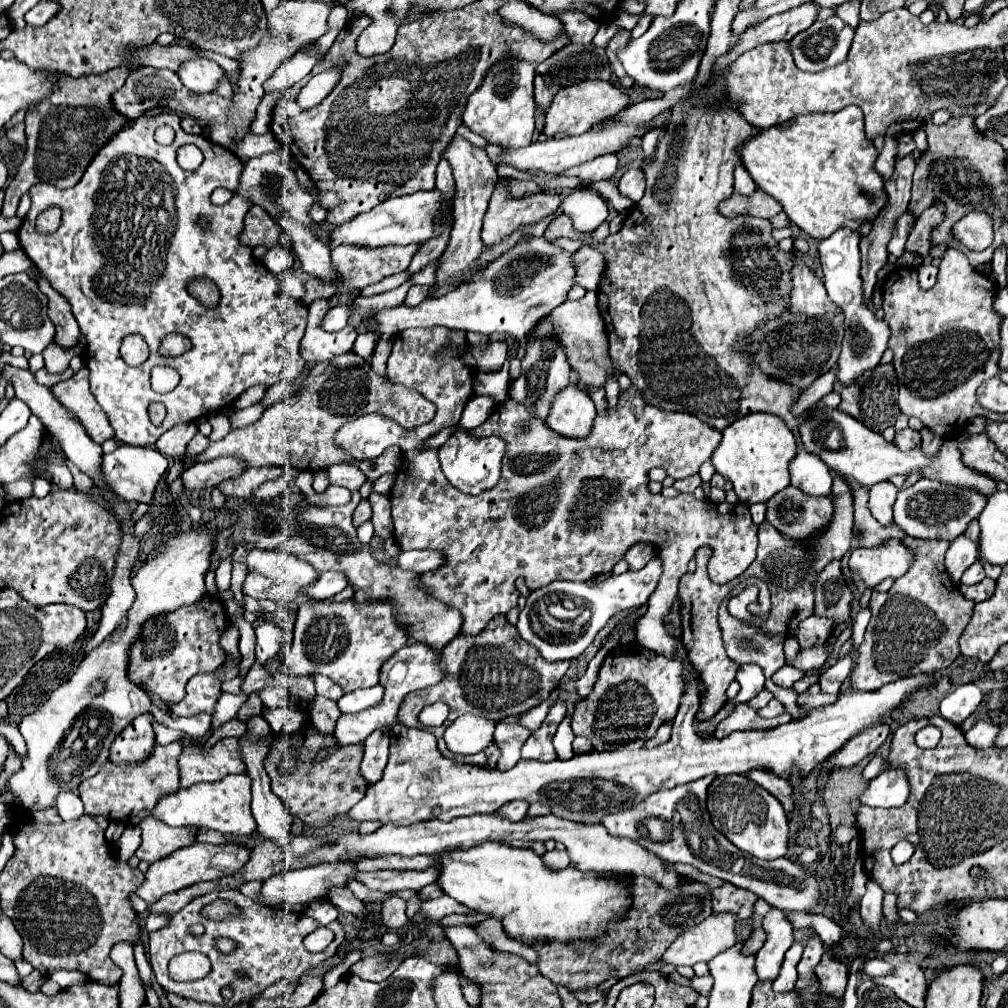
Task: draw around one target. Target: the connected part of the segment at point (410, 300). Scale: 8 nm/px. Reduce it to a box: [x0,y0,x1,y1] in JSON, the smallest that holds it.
[404,285,428,307]

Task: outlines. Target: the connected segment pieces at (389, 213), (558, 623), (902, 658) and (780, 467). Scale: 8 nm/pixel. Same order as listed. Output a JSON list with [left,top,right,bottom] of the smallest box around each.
[[330,191,440,247],[518,557,660,661],[842,477,974,691],[710,413,796,505]]

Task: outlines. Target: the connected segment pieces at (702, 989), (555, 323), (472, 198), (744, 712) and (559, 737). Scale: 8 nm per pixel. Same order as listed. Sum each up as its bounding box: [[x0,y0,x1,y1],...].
[[692,975,714,997],[528,291,620,395],[430,137,498,297],[714,703,792,739],[554,717,574,760]]

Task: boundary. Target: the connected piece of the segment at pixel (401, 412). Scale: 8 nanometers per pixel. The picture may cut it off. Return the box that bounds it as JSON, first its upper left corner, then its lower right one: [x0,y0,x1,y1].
[190,351,436,473]

